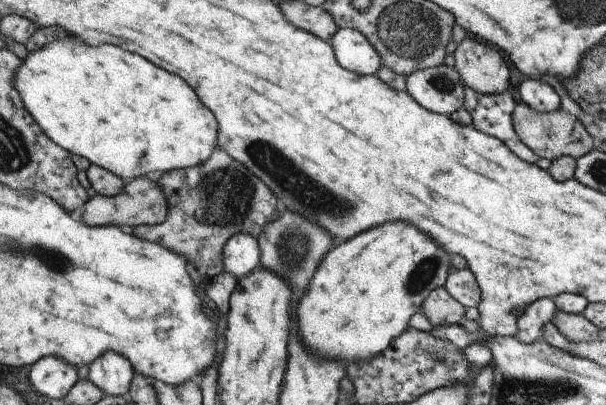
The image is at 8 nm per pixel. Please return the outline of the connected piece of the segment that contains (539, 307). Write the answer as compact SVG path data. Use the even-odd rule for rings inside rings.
M541 298L533 302L518 316L515 337L521 342L532 344L543 338L543 326L553 320L557 311L556 303L551 298Z

